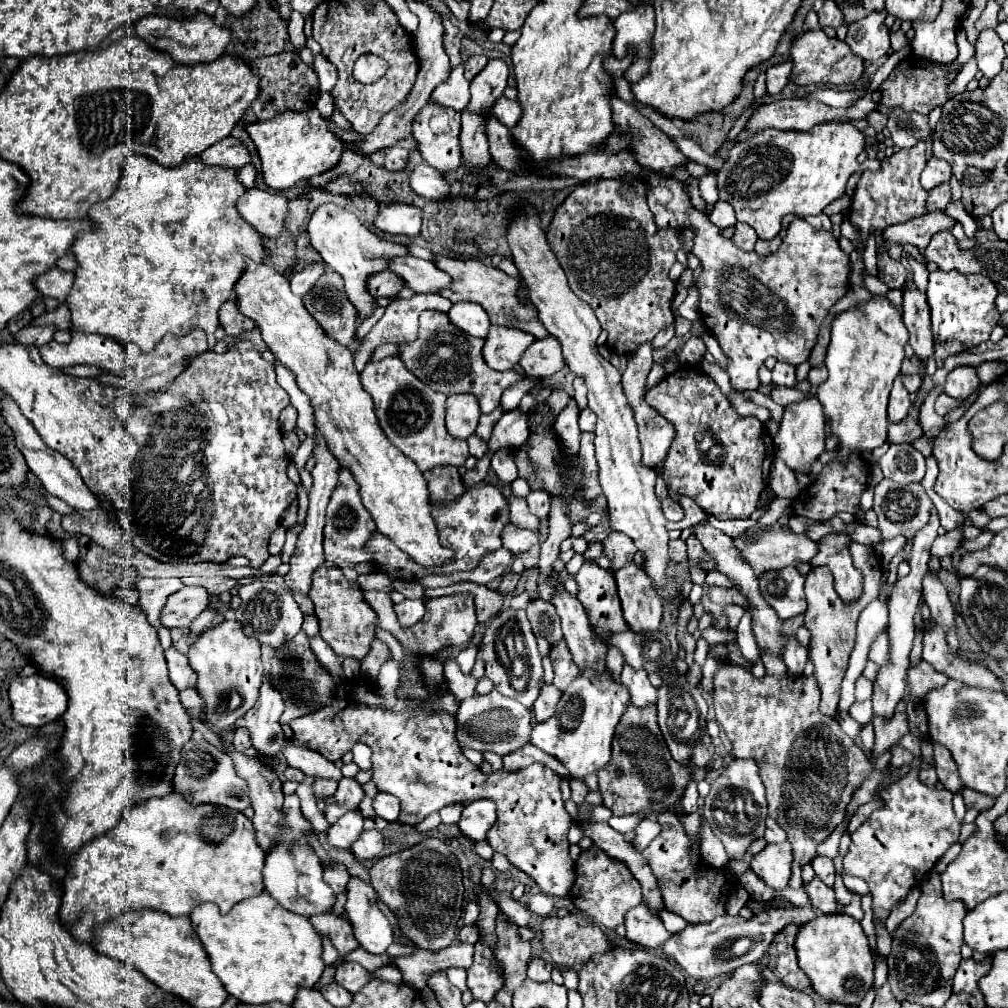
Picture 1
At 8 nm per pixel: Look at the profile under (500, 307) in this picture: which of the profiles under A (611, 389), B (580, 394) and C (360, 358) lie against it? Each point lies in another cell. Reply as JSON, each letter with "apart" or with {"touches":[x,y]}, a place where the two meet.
{"A":{"touches":[538,318]},"B":"apart","C":{"touches":[445,297]}}

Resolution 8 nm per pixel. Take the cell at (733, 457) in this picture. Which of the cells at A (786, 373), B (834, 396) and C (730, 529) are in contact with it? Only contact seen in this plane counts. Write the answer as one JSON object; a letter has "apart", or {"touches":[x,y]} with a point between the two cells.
{"A":"apart","B":"apart","C":{"touches":[728,519]}}

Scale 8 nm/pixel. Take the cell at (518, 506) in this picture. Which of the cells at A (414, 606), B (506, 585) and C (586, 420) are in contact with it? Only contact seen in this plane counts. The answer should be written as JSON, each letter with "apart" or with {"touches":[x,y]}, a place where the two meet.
{"A":"apart","B":"apart","C":"apart"}

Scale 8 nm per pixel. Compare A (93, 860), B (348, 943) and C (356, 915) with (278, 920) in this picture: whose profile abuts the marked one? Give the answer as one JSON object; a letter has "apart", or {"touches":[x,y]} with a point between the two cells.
{"A":{"touches":[218,906]},"B":{"touches":[314,929]},"C":"apart"}

